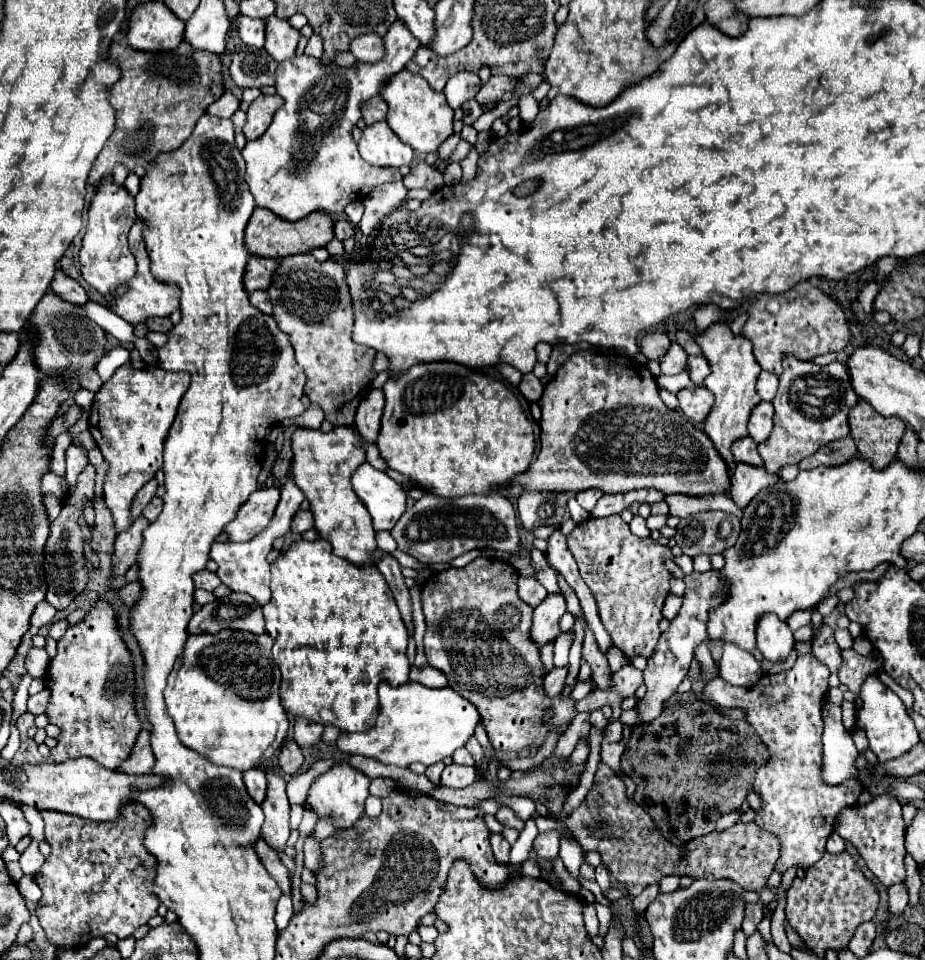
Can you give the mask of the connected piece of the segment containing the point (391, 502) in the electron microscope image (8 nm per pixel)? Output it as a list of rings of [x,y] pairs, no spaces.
[[[361,465],[351,477],[357,497],[367,507],[375,531],[391,531],[407,509],[407,493],[383,471]]]

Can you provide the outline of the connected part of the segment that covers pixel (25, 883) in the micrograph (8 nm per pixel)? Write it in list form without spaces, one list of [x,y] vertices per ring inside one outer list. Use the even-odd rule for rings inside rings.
[[[23,875],[23,877],[21,877],[21,881],[17,883],[17,887],[19,887],[21,895],[23,895],[27,901],[37,903],[37,901],[41,899],[41,889],[39,889],[39,887],[37,887],[37,883],[33,881],[33,877]]]

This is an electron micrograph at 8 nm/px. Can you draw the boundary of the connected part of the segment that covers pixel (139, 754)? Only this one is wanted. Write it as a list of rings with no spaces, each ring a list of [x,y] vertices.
[[[141,731],[127,761],[123,761],[123,765],[119,765],[115,771],[131,773],[131,775],[145,775],[153,769],[153,765],[155,765],[155,757],[149,745],[149,731]]]

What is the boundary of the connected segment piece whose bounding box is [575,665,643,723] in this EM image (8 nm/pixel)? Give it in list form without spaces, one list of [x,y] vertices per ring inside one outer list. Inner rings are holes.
[[[623,665],[617,673],[611,675],[611,685],[607,689],[593,689],[585,699],[577,701],[577,713],[591,713],[603,705],[609,705],[613,710],[608,723],[619,718],[621,714],[621,701],[625,697],[635,695],[637,687],[643,683],[643,673],[633,665]]]

